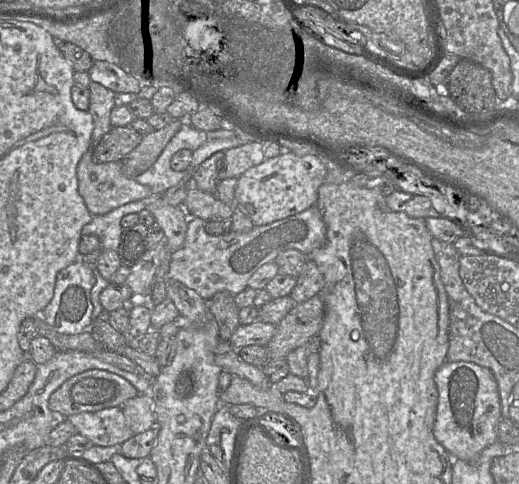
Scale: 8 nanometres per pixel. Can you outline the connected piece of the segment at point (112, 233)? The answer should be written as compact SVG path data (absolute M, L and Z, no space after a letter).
M152 195L144 200L124 204L104 215L93 216L90 222L82 228L81 234L82 236L94 235L98 237L102 249L117 251L123 232L120 224L121 219L127 214L138 214L157 199L160 197Z

